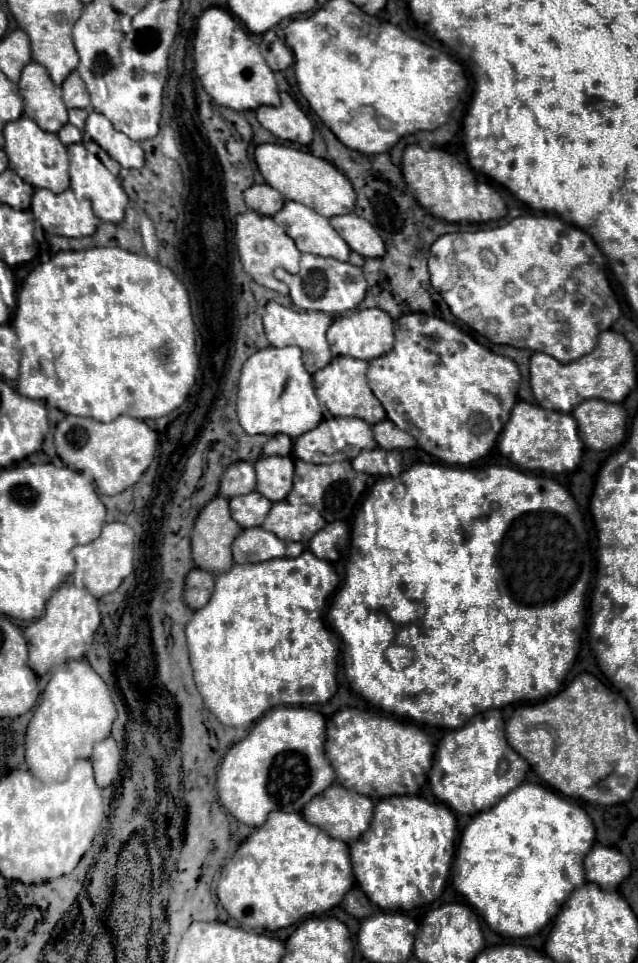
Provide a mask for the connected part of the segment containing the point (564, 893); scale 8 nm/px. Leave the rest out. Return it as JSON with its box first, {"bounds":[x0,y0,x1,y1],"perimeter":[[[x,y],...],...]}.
{"bounds":[452,783,594,937],"perimeter":[[[524,783],[500,799],[492,809],[478,813],[464,829],[452,867],[452,883],[490,929],[510,937],[536,935],[554,919],[564,899],[586,883],[582,861],[584,851],[588,853],[594,845],[594,835],[592,819],[580,805],[556,795],[544,785]]]}

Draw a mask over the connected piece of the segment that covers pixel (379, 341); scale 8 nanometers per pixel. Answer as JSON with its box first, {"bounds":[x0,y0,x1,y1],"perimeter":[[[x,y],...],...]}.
{"bounds":[328,307,394,359],"perimeter":[[[374,307],[374,309],[356,309],[356,311],[346,311],[334,317],[334,323],[328,329],[328,343],[334,355],[348,355],[354,359],[376,359],[388,351],[392,351],[394,345],[394,321],[392,317]]]}

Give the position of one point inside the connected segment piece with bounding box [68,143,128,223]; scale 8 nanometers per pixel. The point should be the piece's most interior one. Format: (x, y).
(89, 178)

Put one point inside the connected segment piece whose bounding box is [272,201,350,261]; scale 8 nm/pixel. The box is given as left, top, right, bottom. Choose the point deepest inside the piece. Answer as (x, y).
(312, 233)

